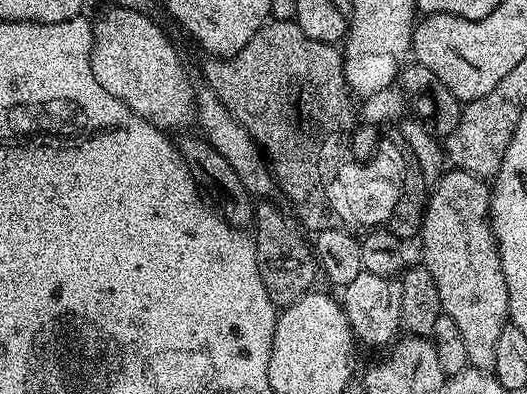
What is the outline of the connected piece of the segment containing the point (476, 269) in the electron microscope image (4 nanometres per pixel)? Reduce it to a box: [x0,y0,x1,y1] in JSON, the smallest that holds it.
[417,168,509,371]

